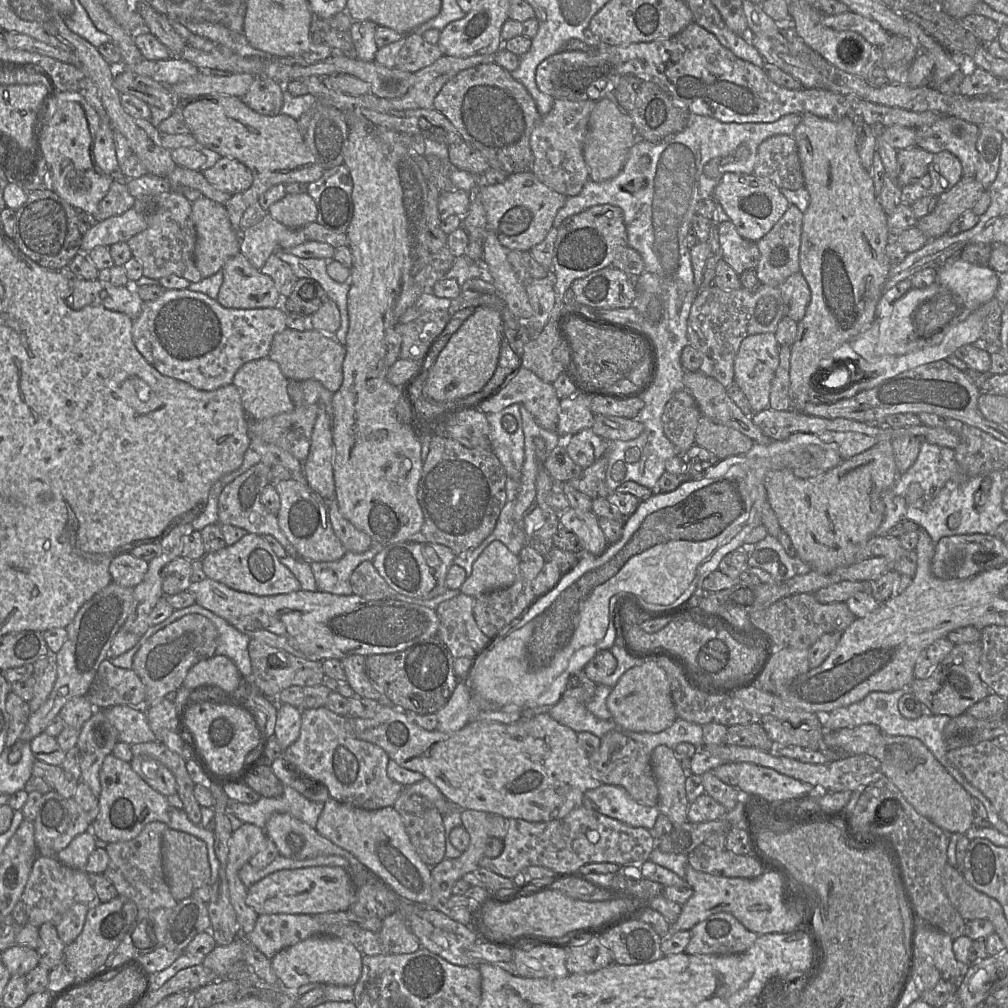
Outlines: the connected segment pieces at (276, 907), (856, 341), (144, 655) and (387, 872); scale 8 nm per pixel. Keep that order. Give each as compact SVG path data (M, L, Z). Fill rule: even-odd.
M312 866L275 871L247 888L246 904L257 915L306 914L346 911L355 897L355 886L348 869Z
M959 256L946 262L936 271L935 282L925 289L912 288L895 302L887 316L878 316L849 343L866 361L884 356L899 356L928 346L938 345L956 324L965 321L980 306L995 297L998 273L990 267L978 266Z
M197 613L187 614L152 635L135 654L132 667L145 687L143 709L146 711L170 692L176 692L195 664L215 655L217 641L218 630L214 623Z
M330 797L324 803L315 829L321 836L352 853L399 896L417 904L430 901L431 867L425 864L415 851L401 816L394 807L365 810Z

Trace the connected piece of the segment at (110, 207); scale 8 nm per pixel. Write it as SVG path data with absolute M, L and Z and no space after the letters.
M114 177L108 193L100 201L98 210L93 216L95 222L118 216L131 209L135 198L129 193L125 180Z

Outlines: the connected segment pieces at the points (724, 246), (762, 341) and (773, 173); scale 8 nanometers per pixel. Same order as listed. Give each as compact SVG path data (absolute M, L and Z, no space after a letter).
M731 220L717 224L721 258L740 276L745 270L756 269L759 250L753 241L744 239Z
M774 333L754 334L740 344L734 361L734 382L745 394L754 413L769 408L771 384L779 365L779 348Z
M775 135L758 147L753 174L768 179L779 189L798 190L804 187L804 177L795 139Z

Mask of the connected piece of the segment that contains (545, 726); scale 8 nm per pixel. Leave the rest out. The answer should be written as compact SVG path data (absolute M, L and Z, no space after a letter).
M379 702L372 718L350 717L354 735L382 748L399 766L421 773L450 801L463 810L478 810L496 814L505 819L523 819L529 822L548 822L561 819L583 805L583 795L602 783L593 775L589 755L579 744L577 733L560 724L548 713L513 723L477 720L470 721L458 731L443 733L427 731L390 702Z

